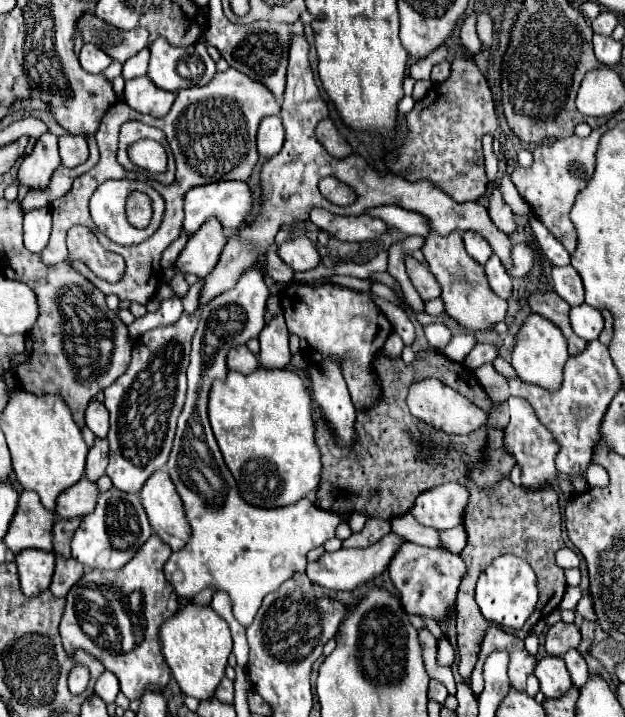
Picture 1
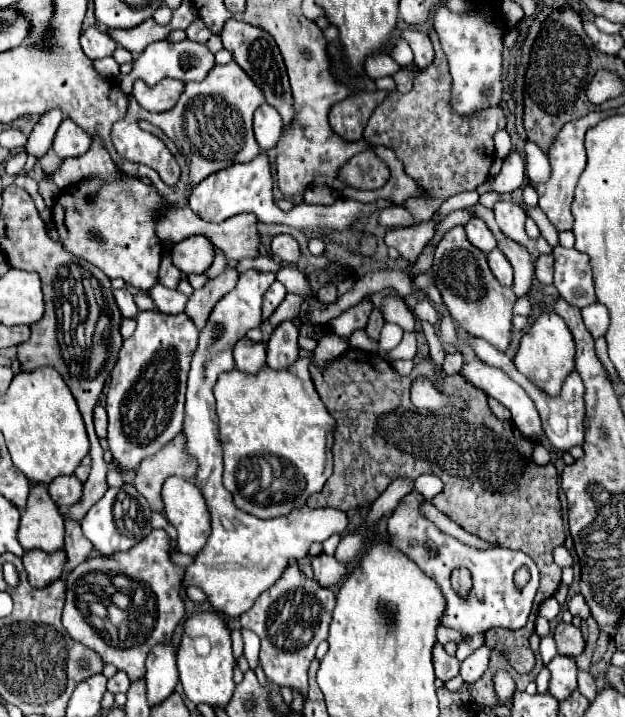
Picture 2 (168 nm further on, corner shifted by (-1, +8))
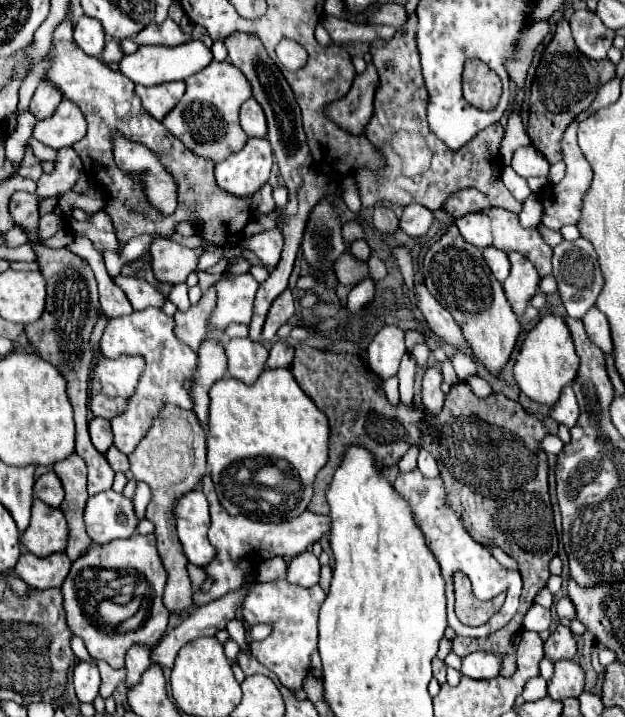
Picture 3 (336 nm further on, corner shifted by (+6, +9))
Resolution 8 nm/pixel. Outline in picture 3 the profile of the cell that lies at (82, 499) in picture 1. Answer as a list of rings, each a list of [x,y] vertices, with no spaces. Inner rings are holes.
[[[48,471],[36,479],[34,497],[44,501],[50,507],[60,507],[60,503],[64,499],[64,489],[62,489],[62,483],[54,471]]]

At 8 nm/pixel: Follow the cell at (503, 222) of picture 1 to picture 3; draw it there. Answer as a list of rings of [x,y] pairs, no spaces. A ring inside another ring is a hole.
[[[490,209],[488,217],[492,221],[492,233],[494,233],[494,245],[504,251],[518,251],[524,257],[532,261],[538,275],[550,275],[550,259],[552,259],[552,247],[542,239],[538,227],[524,229],[518,221],[518,215],[506,211],[506,209]]]

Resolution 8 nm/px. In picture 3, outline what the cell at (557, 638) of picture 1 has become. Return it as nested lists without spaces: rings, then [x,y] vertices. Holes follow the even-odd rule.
[[[558,625],[556,631],[550,635],[550,639],[544,643],[544,655],[556,663],[560,659],[574,659],[576,657],[576,641],[572,637],[572,631],[564,625]]]

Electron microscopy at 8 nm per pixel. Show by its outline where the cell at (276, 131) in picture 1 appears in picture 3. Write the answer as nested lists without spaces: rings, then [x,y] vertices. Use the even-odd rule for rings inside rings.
[[[254,97],[240,107],[240,125],[248,137],[266,137],[266,117]]]

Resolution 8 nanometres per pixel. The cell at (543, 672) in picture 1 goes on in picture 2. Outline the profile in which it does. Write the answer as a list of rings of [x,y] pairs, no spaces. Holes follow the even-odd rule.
[[[555,656],[547,670],[551,672],[549,680],[549,694],[557,700],[567,700],[567,696],[577,688],[577,666],[575,660],[569,656]]]

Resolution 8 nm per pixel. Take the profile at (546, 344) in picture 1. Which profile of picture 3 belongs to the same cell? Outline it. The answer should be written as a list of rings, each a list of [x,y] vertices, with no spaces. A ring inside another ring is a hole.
[[[546,315],[540,323],[526,335],[522,351],[514,365],[514,377],[520,389],[536,403],[552,407],[560,399],[562,387],[570,385],[578,373],[578,355],[568,331],[568,325],[562,317]]]

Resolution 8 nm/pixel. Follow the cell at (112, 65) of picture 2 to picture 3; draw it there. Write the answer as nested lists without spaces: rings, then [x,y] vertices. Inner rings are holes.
[[[108,41],[104,47],[104,53],[102,53],[102,61],[110,63],[110,61],[120,61],[122,57],[124,57],[122,45],[118,41]]]

